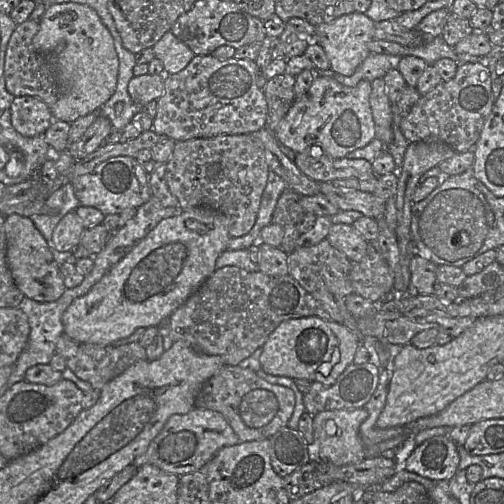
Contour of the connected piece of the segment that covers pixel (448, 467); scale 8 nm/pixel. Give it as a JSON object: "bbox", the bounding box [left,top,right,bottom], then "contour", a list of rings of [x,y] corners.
{"bbox":[405,434,459,482],"contour":[[[448,434],[416,446],[405,460],[405,469],[436,482],[448,481],[458,470],[459,462],[457,445]]]}

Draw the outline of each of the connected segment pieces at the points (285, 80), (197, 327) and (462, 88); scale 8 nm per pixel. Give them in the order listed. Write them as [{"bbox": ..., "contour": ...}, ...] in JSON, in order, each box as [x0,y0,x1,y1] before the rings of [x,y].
[{"bbox":[264,72,296,132],"contour":[[[286,72],[265,82],[264,95],[268,106],[266,128],[272,132],[276,130],[296,99],[295,82],[296,77]]]},{"bbox":[168,266,330,365],"contour":[[[237,266],[216,269],[189,299],[170,315],[168,326],[175,341],[184,341],[195,351],[222,358],[224,365],[238,365],[265,344],[270,334],[284,321],[315,316],[330,320],[329,314],[292,276],[269,276]]]},{"bbox":[400,63,493,153],"contour":[[[465,63],[458,66],[452,79],[442,81],[421,96],[401,118],[400,130],[408,142],[436,140],[449,145],[456,153],[466,152],[475,147],[493,105],[488,68],[482,63]]]}]

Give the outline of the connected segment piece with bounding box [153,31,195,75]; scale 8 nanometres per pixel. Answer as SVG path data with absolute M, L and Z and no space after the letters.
M171 31L167 32L153 49L155 57L165 68L165 75L176 74L185 69L195 56L191 49Z

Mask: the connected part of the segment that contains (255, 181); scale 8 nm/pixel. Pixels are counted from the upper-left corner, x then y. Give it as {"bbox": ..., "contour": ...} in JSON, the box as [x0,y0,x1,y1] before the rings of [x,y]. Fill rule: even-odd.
{"bbox":[166,135,270,237],"contour":[[[220,135],[176,142],[166,165],[167,185],[183,211],[204,207],[221,213],[231,237],[251,231],[270,172],[264,146],[252,135]]]}

